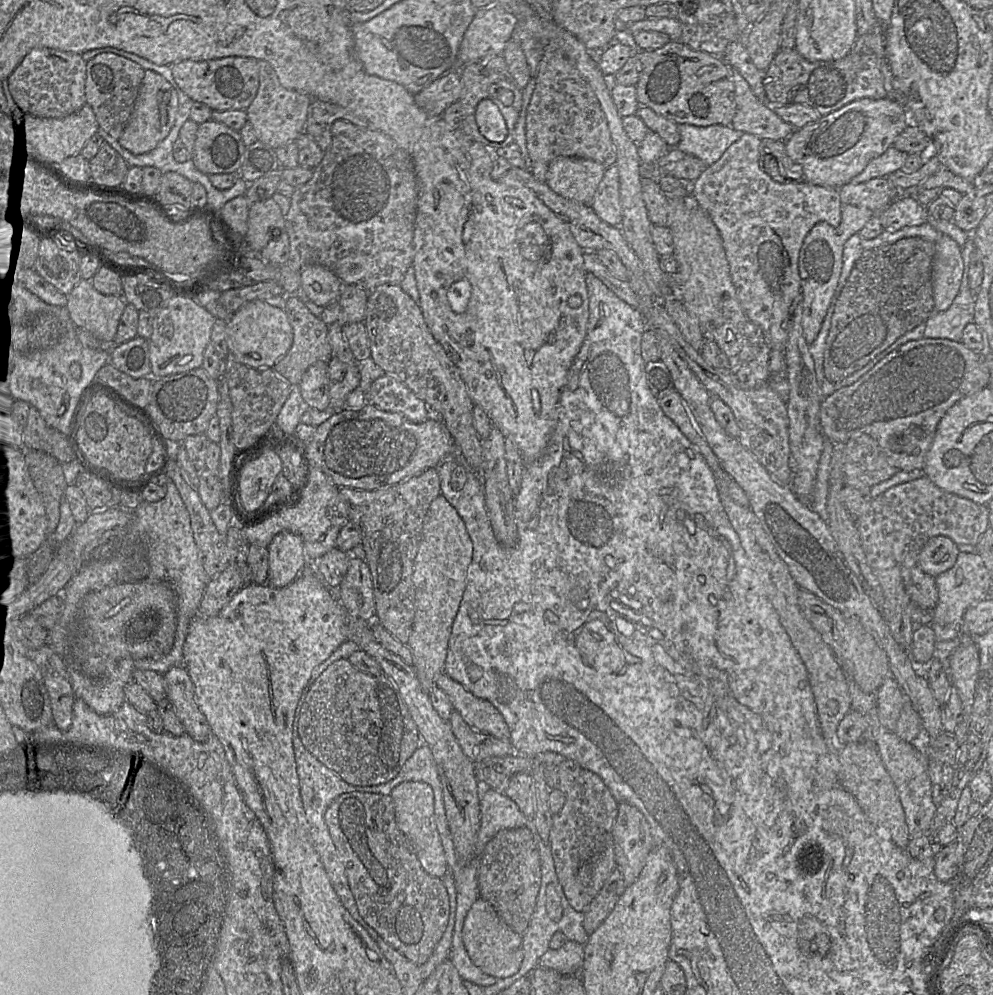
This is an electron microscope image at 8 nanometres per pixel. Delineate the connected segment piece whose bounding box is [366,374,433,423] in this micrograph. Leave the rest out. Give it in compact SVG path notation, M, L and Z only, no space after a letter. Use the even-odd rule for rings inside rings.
M384 374L374 380L366 396L367 402L378 409L399 413L412 423L425 422L433 415L422 399L390 374Z

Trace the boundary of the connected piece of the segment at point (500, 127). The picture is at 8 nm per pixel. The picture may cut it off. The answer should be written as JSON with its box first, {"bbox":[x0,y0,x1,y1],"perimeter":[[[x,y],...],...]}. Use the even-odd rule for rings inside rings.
{"bbox":[475,100,507,142],"perimeter":[[[481,100],[475,110],[475,121],[480,133],[490,142],[503,142],[507,126],[499,108],[490,100]]]}

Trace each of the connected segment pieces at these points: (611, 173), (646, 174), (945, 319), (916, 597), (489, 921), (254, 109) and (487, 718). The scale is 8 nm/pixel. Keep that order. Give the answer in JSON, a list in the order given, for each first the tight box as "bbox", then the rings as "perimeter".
[{"bbox":[589,164,622,227],"perimeter":[[[614,164],[605,170],[589,204],[602,221],[614,227],[619,227],[622,221],[619,187],[619,171]]]},{"bbox":[641,148,707,183],"perimeter":[[[671,148],[656,164],[641,163],[641,178],[653,179],[656,183],[664,176],[695,181],[706,168],[707,166],[699,158],[677,148]]]},{"bbox":[925,234,975,342],"perimeter":[[[972,234],[962,247],[964,272],[960,289],[949,308],[934,312],[927,320],[925,338],[944,338],[962,342],[962,333],[968,323],[974,322],[975,293],[969,287],[970,257],[975,245]]]},{"bbox":[907,565,938,610],"perimeter":[[[919,565],[910,571],[907,592],[913,603],[926,610],[933,610],[938,603],[935,577],[926,573]]]},{"bbox":[462,898,524,979],"perimeter":[[[478,898],[472,904],[464,921],[462,938],[470,959],[485,974],[502,979],[518,972],[524,958],[522,935],[513,931],[486,900]]]},{"bbox":[245,60,312,149],"perimeter":[[[258,60],[257,66],[259,87],[252,103],[245,110],[247,122],[252,125],[257,141],[277,149],[289,142],[295,142],[302,133],[305,133],[312,98],[304,93],[284,88],[268,62]]]},{"bbox":[435,672,509,741],"perimeter":[[[444,672],[436,678],[435,687],[448,696],[453,709],[473,730],[509,741],[509,727],[490,702],[477,698]]]}]

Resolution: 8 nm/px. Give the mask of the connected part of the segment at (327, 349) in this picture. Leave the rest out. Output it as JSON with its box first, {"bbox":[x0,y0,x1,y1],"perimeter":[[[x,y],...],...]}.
{"bbox":[273,294,334,386],"perimeter":[[[293,294],[287,295],[282,302],[293,330],[293,342],[288,353],[276,362],[273,369],[292,386],[299,386],[303,374],[315,362],[328,363],[334,356],[328,341],[328,325],[309,311],[305,305],[305,300],[308,299],[304,299],[301,294]]]}

